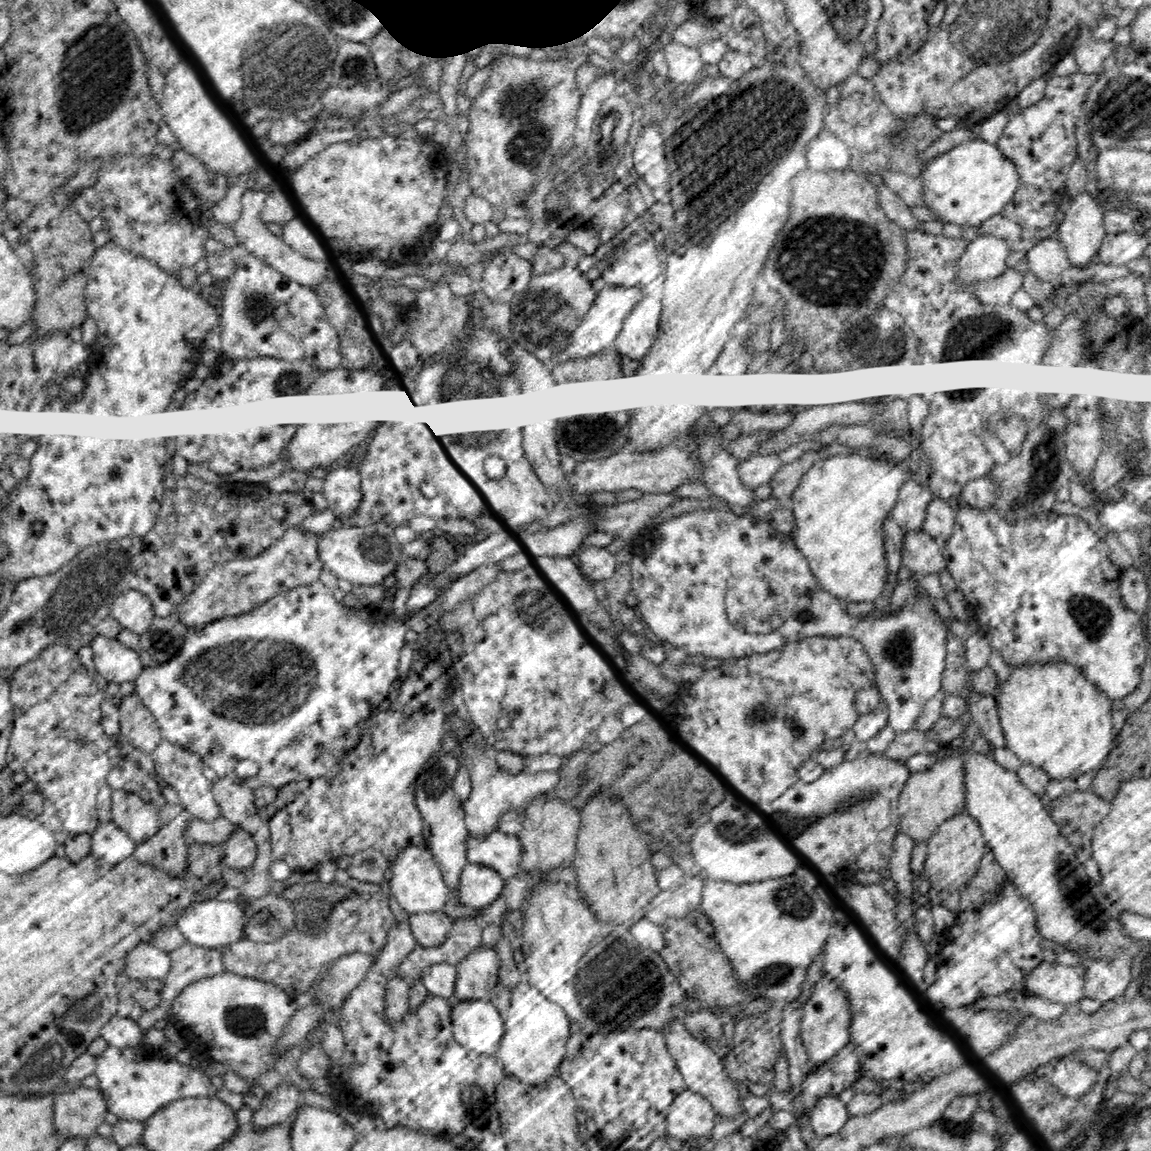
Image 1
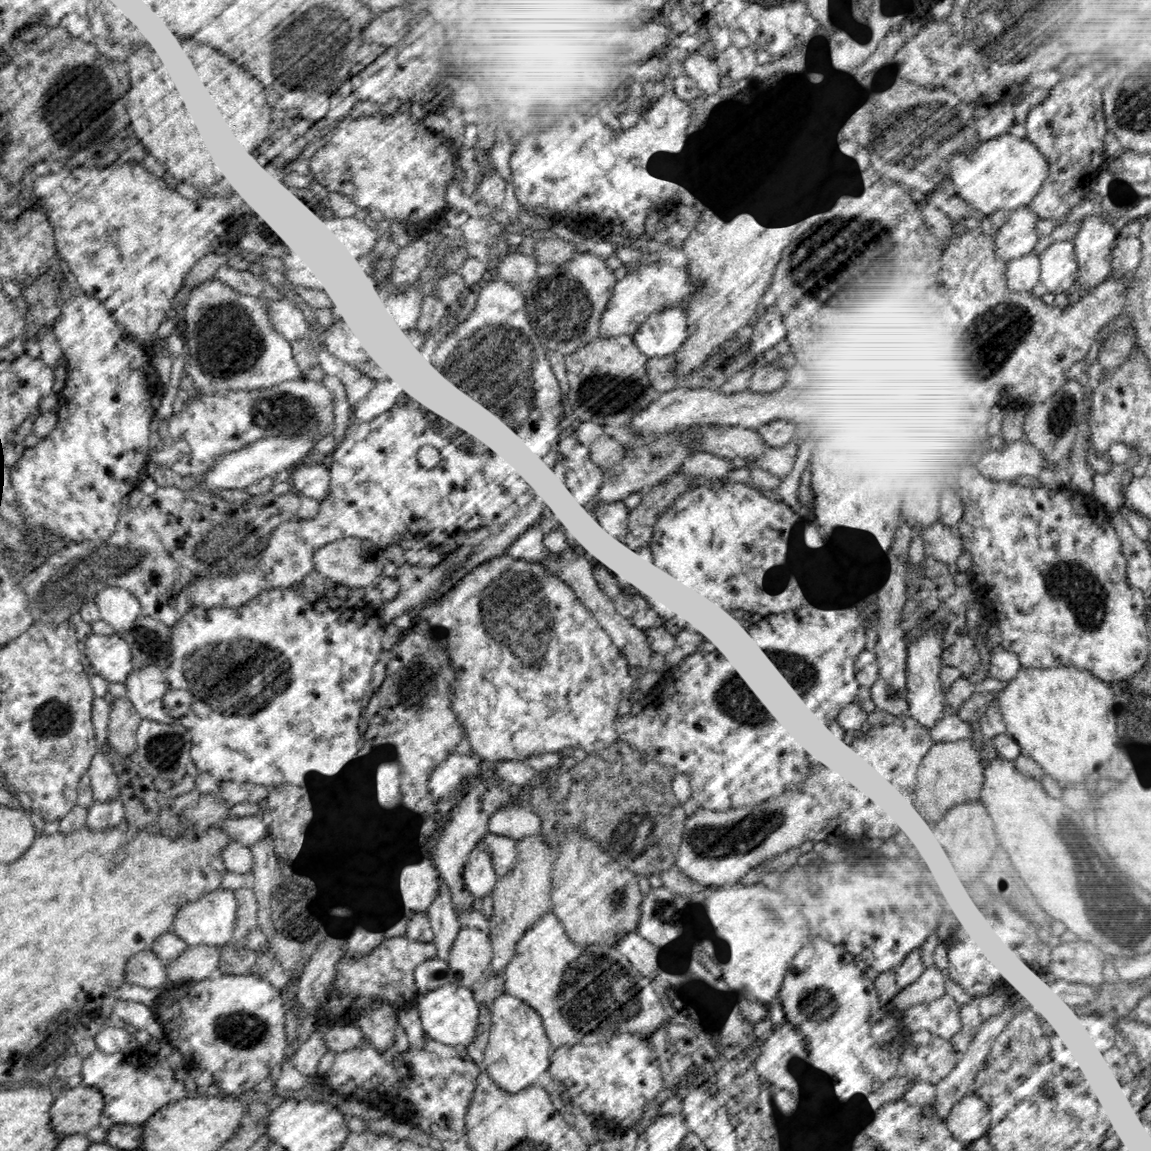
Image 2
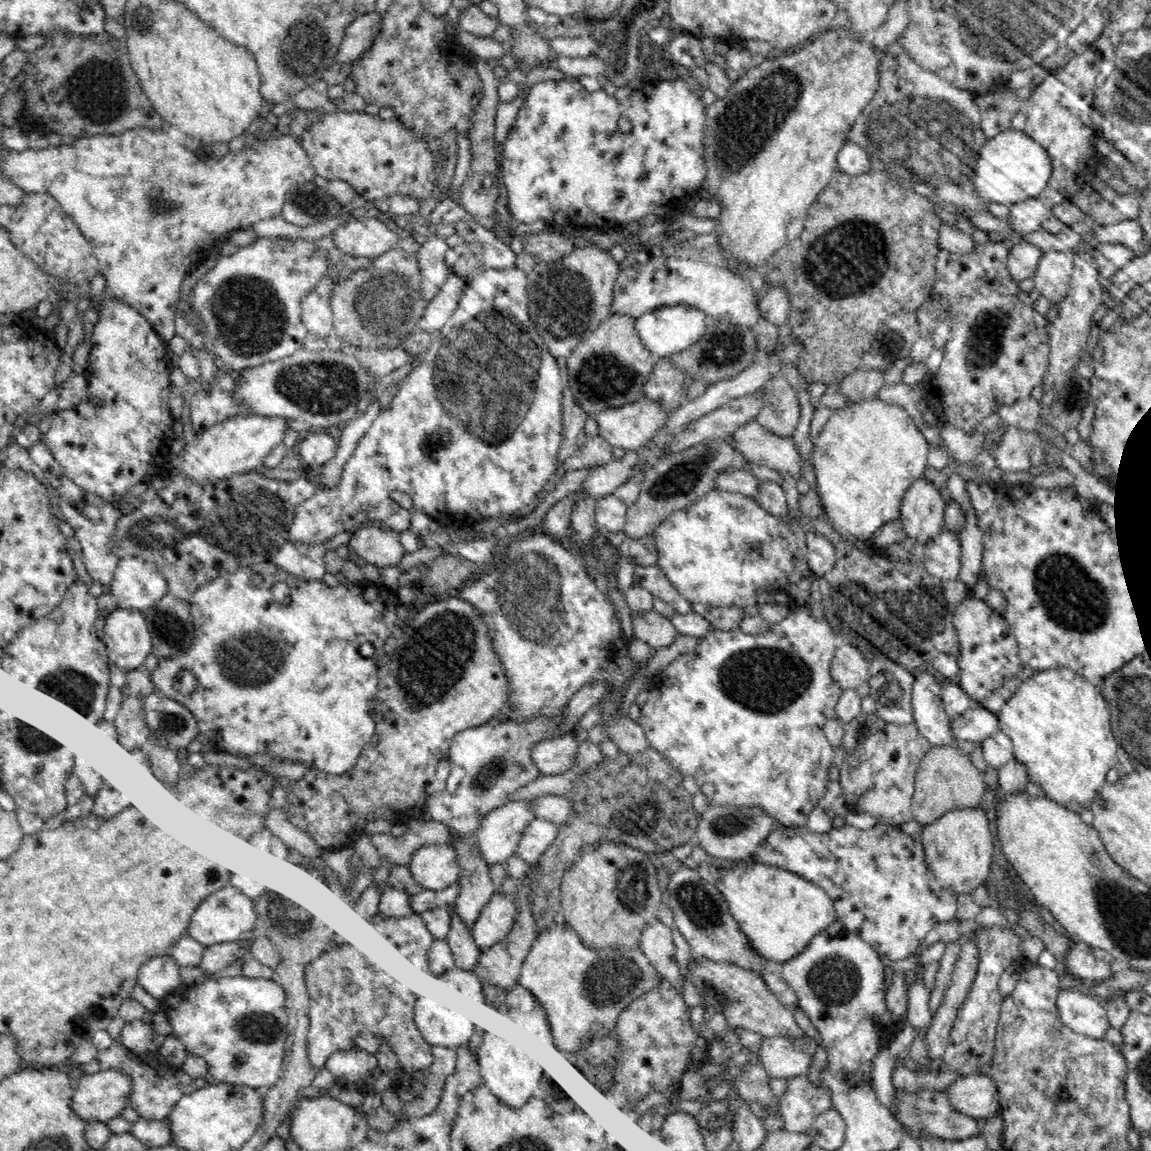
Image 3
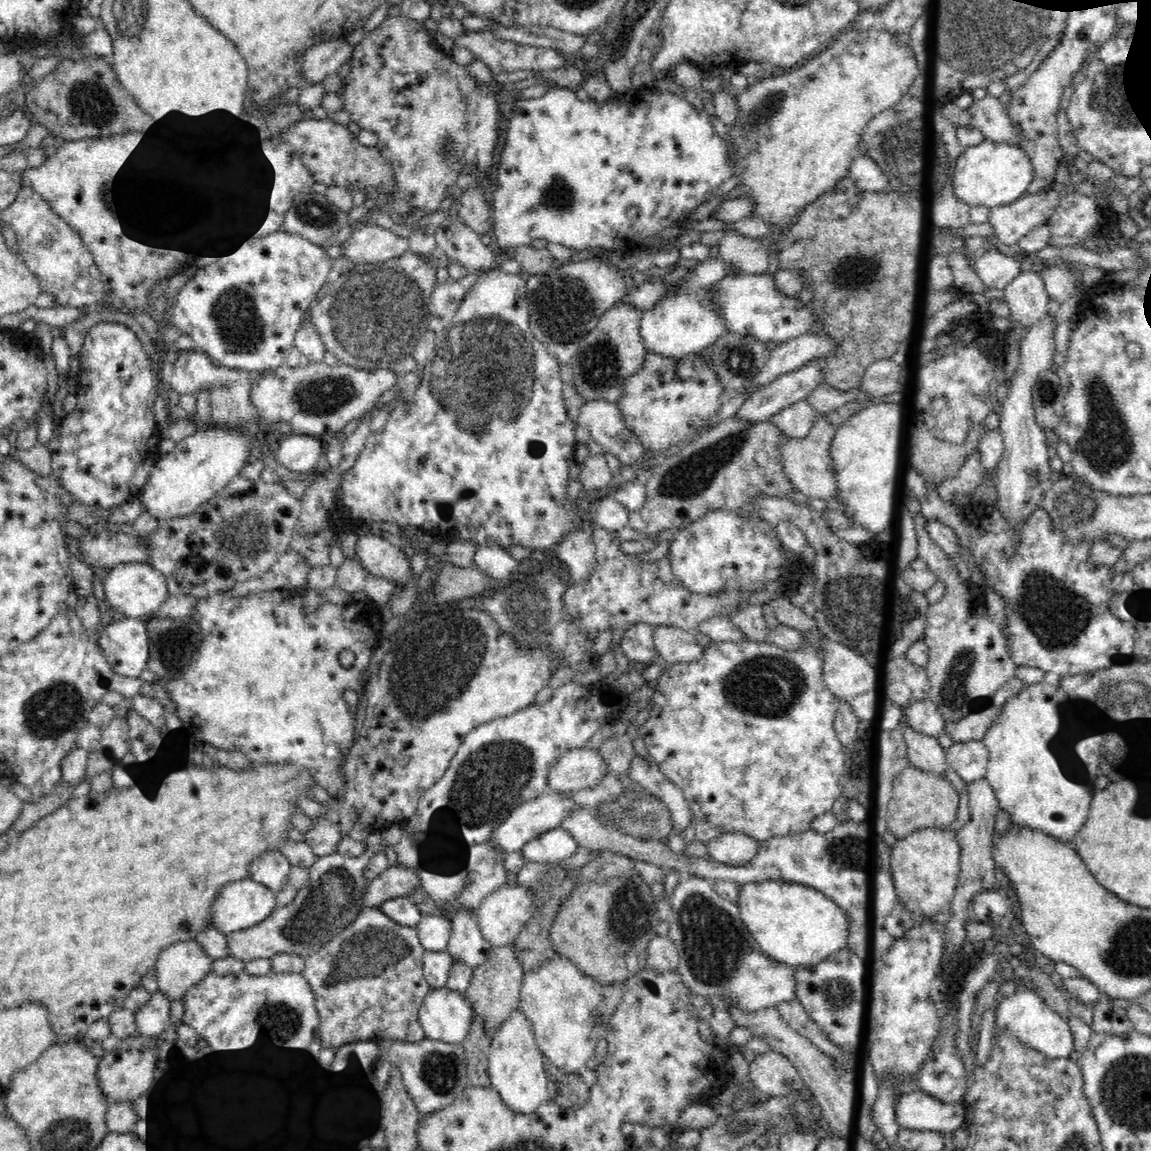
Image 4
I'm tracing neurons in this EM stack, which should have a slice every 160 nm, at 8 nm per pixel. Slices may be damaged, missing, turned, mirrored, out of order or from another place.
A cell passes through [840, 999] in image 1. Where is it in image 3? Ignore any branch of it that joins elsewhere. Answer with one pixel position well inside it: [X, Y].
[786, 1057]

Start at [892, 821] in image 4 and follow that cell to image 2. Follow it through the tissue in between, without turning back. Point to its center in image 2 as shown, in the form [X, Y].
[953, 772]

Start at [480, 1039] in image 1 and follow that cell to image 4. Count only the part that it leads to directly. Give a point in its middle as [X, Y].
[446, 1015]

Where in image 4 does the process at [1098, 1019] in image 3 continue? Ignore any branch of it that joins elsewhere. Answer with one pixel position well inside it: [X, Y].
[1035, 1025]

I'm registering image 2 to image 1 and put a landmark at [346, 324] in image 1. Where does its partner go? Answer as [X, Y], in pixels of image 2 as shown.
[320, 358]

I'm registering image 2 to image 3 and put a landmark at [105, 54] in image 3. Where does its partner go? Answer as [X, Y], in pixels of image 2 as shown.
[91, 71]

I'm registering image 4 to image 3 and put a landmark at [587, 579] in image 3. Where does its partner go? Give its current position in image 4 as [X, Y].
[588, 588]

